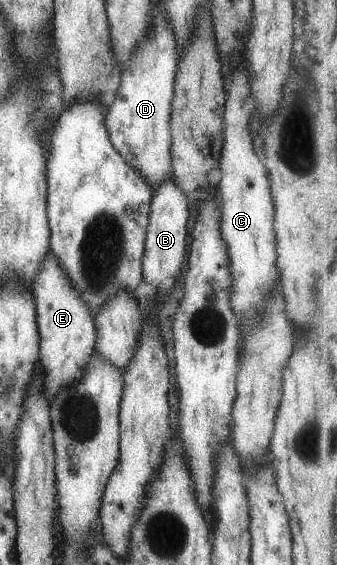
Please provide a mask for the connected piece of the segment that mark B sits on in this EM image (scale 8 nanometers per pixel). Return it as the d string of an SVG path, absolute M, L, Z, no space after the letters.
M166 178L154 187L150 204L148 222L145 230L144 252L141 258L142 280L152 284L156 290L168 292L174 286L174 278L180 274L180 266L185 268L184 254L186 254L186 222L188 222L189 202L185 194Z

